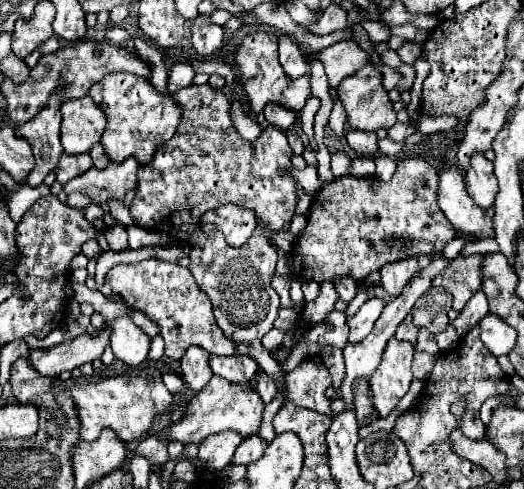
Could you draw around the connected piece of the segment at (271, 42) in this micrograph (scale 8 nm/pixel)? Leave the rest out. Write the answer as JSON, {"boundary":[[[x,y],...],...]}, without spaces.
{"boundary":[[[257,31],[253,35],[247,35],[243,39],[241,49],[237,51],[237,69],[241,73],[239,81],[249,97],[249,109],[253,113],[261,113],[267,103],[279,103],[291,111],[301,111],[305,107],[305,101],[311,97],[311,85],[309,77],[301,79],[289,79],[277,59],[277,37],[273,33]]]}

